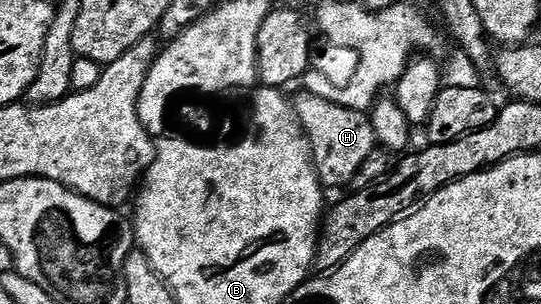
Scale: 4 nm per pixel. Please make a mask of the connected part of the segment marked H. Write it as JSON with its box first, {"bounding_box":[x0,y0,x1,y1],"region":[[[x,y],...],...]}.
{"bounding_box":[292,90,378,189],"region":[[[302,90],[300,94],[292,96],[293,108],[313,147],[313,162],[319,179],[329,189],[352,184],[363,161],[367,161],[378,146],[370,116],[363,111],[335,105],[335,101],[327,101],[310,91]]]}

